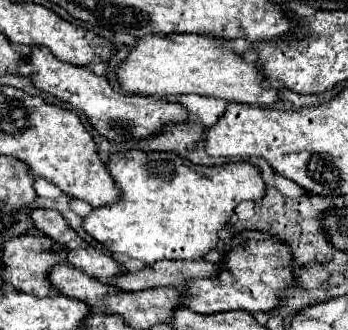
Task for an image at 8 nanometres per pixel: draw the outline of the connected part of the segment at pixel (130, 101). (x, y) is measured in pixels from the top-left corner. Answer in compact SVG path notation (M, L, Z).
M31 46L31 52L25 56L25 62L33 68L29 76L37 90L43 90L61 102L69 102L73 108L85 112L87 122L105 138L127 142L131 138L147 138L153 132L161 130L171 122L185 122L189 112L173 102L155 98L155 96L139 96L139 94L119 94L109 86L105 76L97 76L81 66L73 66L67 62L59 62L47 48Z

